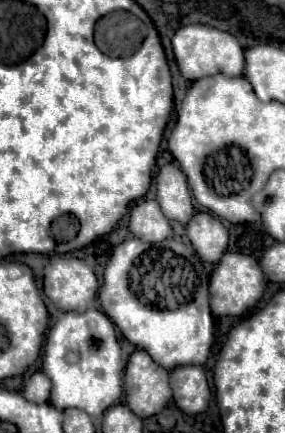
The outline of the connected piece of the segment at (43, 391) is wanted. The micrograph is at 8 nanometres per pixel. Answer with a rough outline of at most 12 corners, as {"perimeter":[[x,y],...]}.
{"perimeter":[[36,371],[24,383],[24,397],[48,403],[50,379]]}

